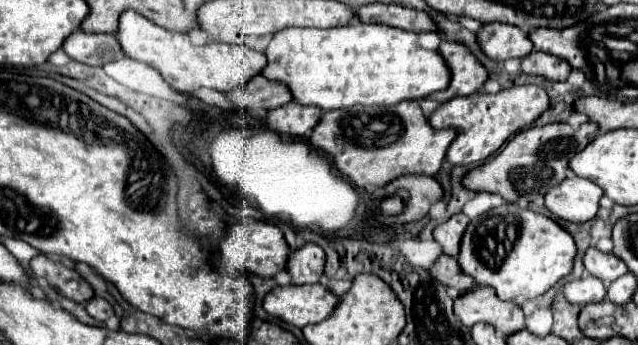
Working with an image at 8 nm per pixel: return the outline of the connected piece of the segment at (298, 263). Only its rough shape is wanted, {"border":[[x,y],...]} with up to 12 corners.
{"border":[[305,243],[287,259],[291,283],[317,283],[325,253]]}

